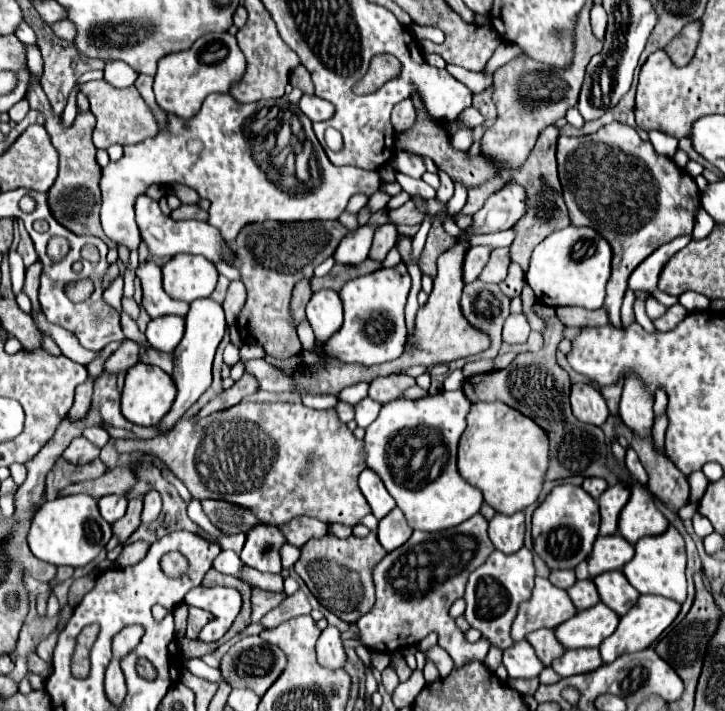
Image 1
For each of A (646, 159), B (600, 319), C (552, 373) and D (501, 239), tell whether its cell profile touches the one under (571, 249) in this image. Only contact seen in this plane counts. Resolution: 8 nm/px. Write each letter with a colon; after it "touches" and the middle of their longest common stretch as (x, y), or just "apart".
A: touches (608, 245)
B: touches (580, 307)
C: apart
D: apart

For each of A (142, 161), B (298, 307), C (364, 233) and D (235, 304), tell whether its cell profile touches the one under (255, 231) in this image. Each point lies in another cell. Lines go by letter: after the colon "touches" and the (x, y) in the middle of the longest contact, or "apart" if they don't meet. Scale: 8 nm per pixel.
A: touches (281, 221)
B: touches (291, 299)
C: touches (339, 243)
D: touches (245, 299)

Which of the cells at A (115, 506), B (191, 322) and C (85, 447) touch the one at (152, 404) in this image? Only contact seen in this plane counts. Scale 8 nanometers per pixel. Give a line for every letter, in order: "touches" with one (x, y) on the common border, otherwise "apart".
A: apart
B: touches (173, 401)
C: apart

